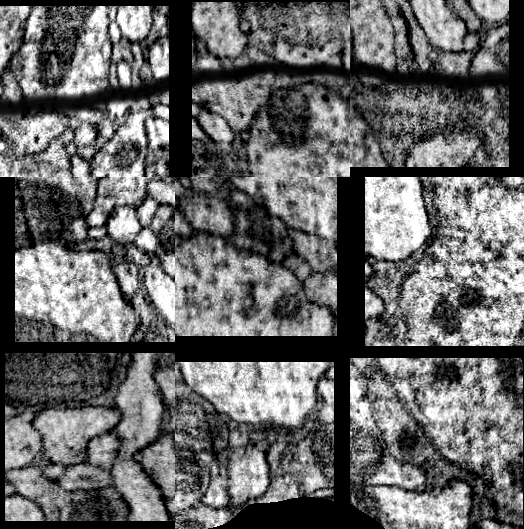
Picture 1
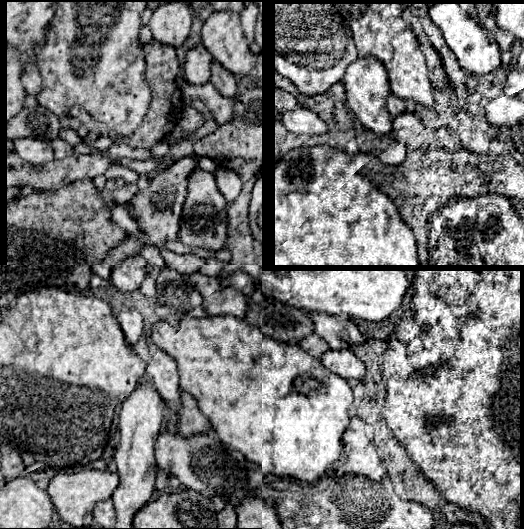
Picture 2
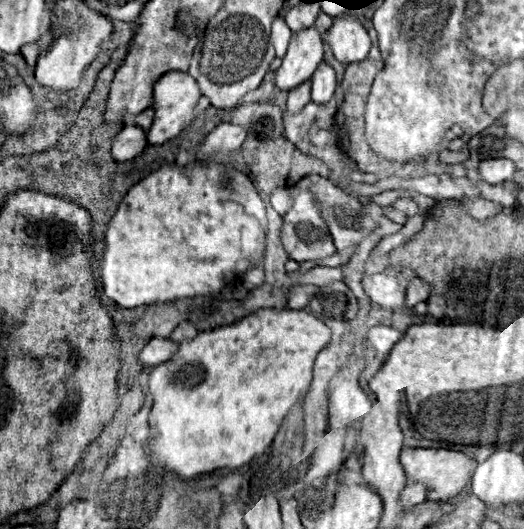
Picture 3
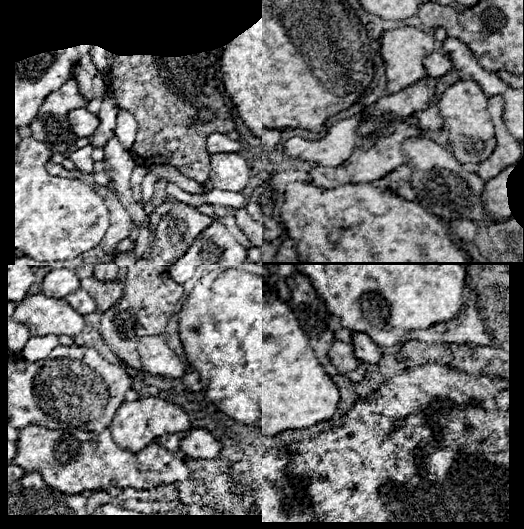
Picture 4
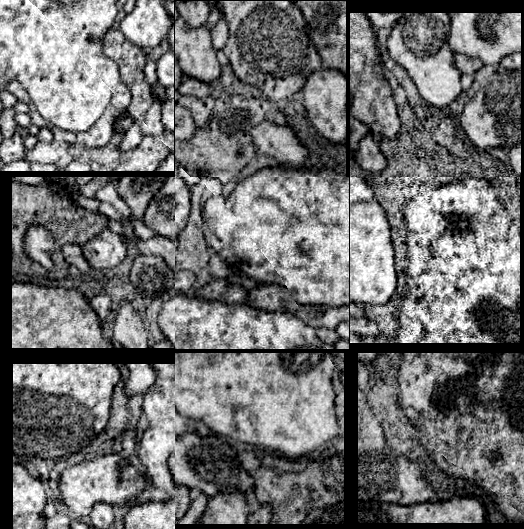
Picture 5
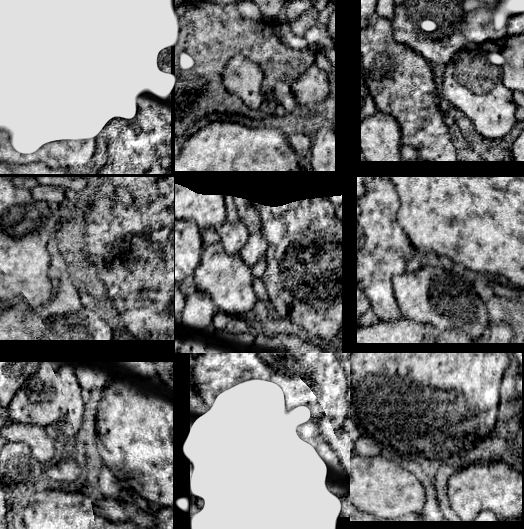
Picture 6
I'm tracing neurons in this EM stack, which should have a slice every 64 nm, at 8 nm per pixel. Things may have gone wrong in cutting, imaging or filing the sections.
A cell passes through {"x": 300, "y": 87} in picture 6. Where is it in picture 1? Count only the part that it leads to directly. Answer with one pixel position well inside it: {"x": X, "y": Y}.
{"x": 121, "y": 226}

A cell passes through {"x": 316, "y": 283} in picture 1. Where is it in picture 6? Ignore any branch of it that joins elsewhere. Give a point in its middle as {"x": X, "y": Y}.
{"x": 53, "y": 195}

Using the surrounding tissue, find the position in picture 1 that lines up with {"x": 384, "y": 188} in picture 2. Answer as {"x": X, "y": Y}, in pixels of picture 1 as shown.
{"x": 364, "y": 114}

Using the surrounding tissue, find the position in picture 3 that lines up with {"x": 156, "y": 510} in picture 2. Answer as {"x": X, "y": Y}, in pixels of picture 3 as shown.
{"x": 356, "y": 493}

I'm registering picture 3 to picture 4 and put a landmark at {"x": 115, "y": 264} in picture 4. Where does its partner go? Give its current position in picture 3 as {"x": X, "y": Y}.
{"x": 337, "y": 147}

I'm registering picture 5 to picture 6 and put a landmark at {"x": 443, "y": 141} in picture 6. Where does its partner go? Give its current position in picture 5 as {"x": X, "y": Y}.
{"x": 390, "y": 113}

